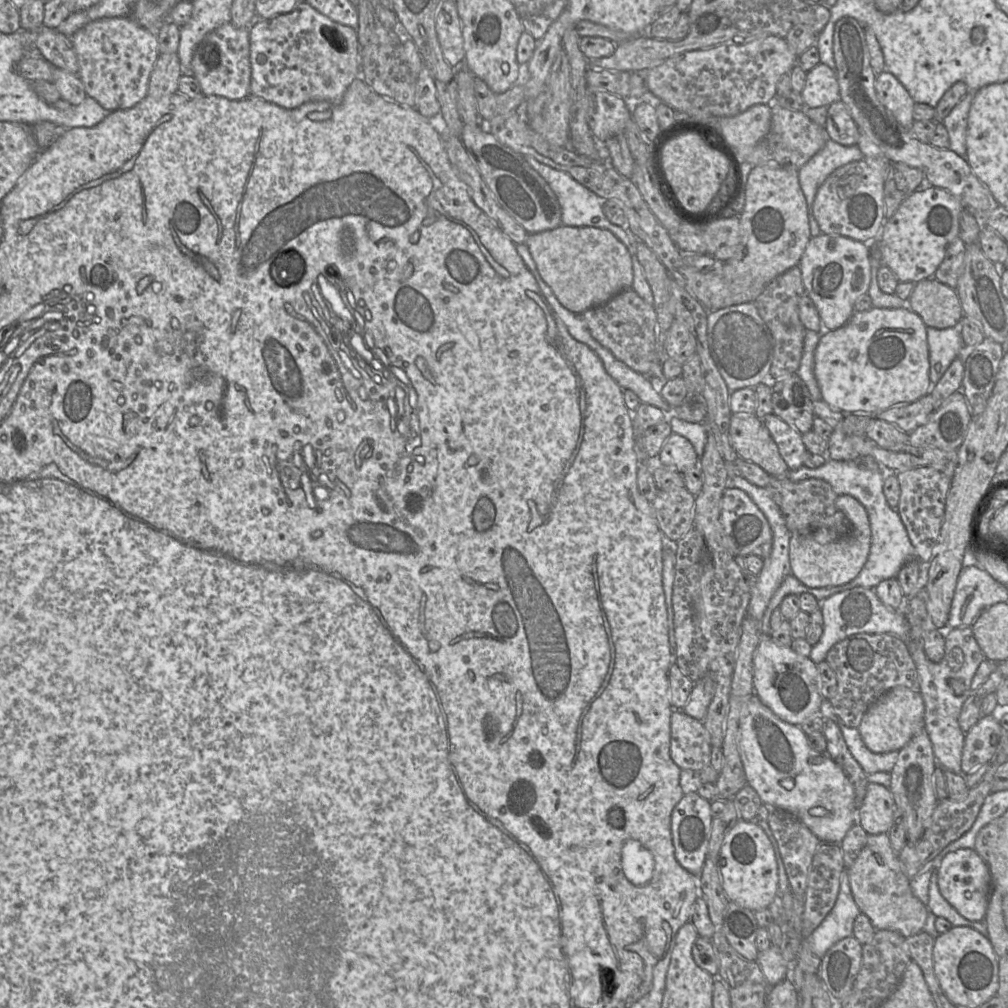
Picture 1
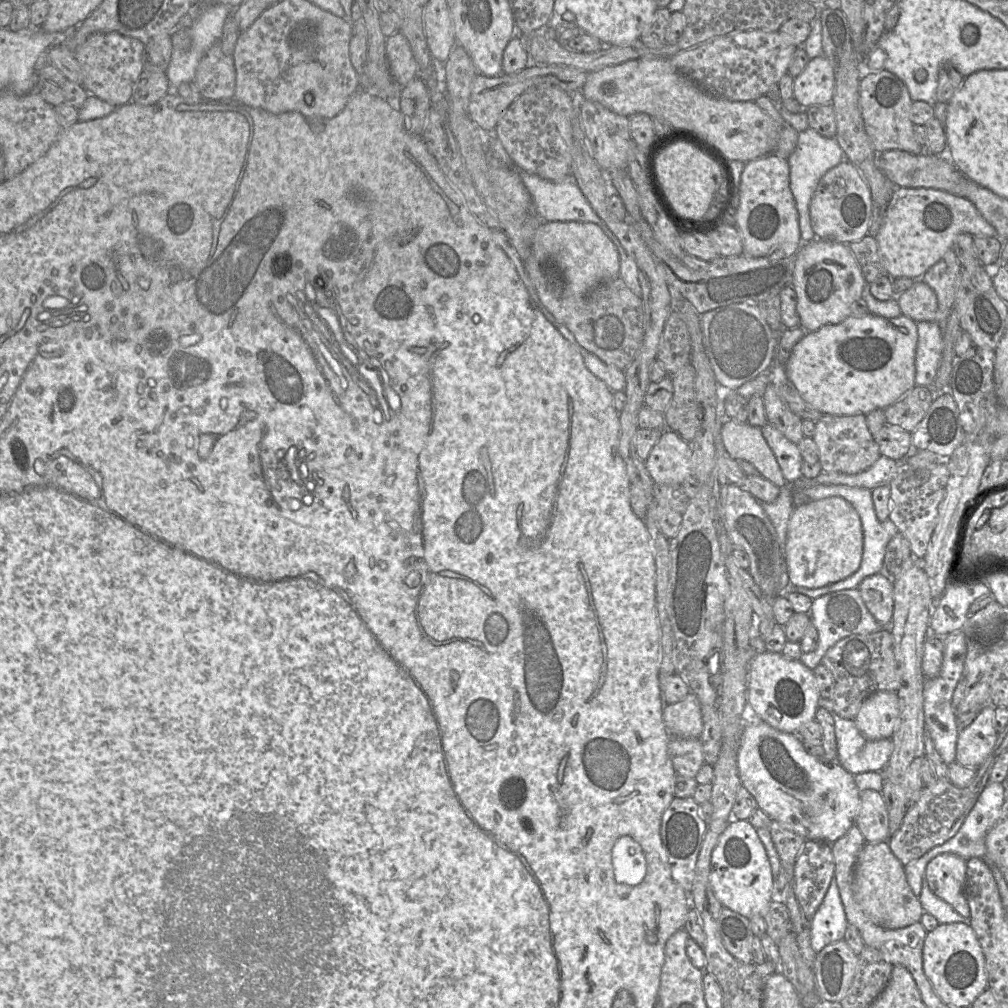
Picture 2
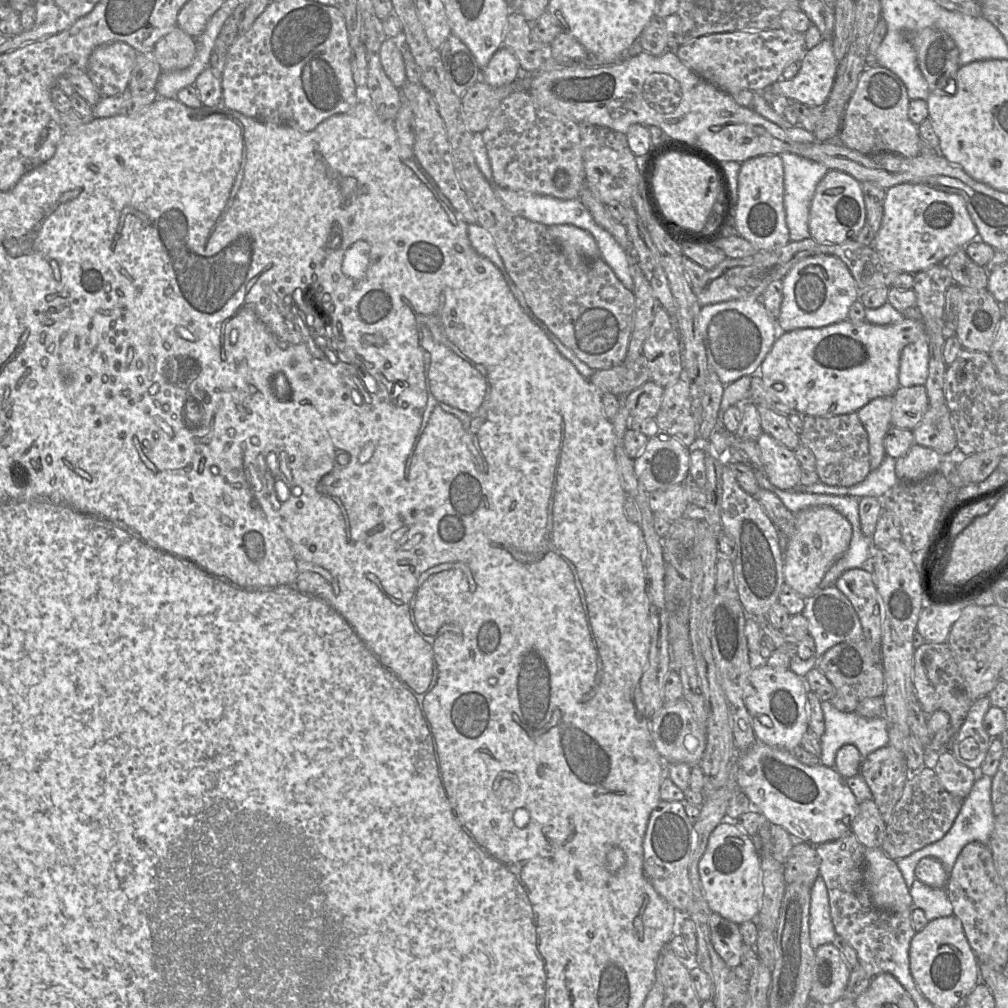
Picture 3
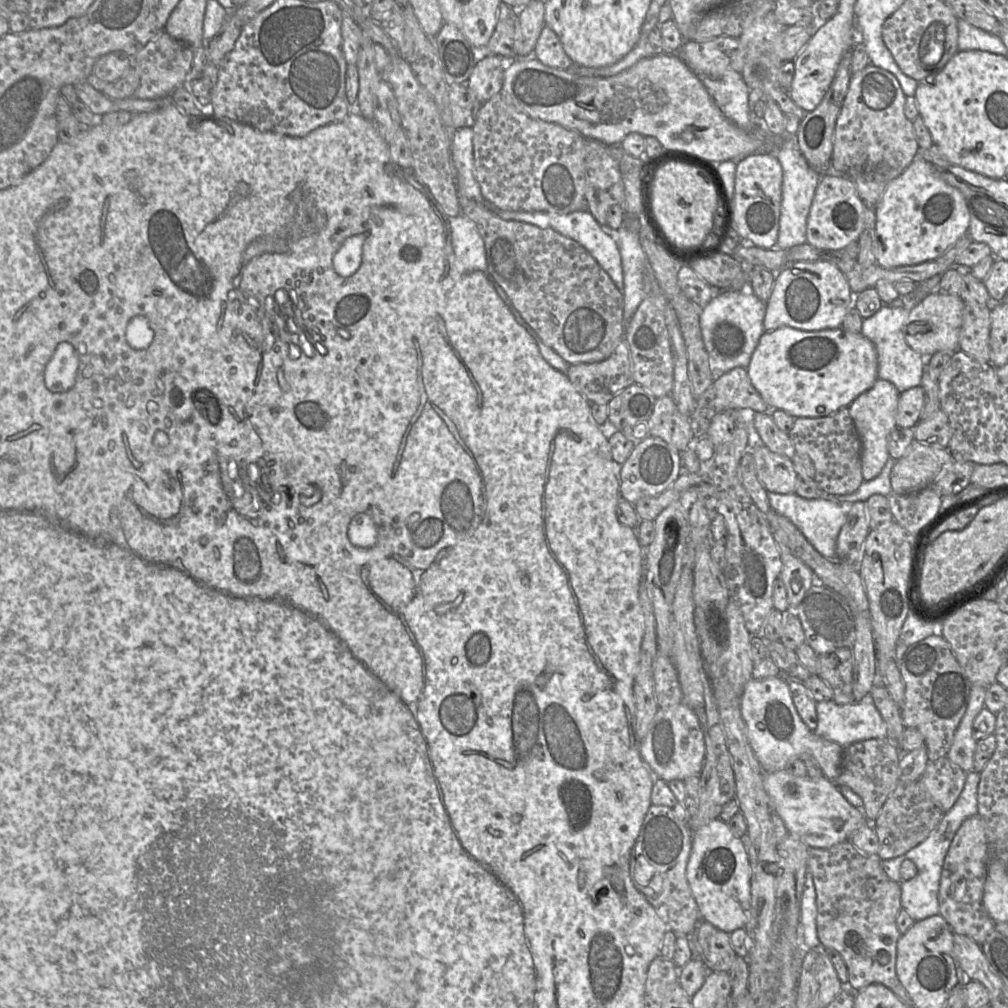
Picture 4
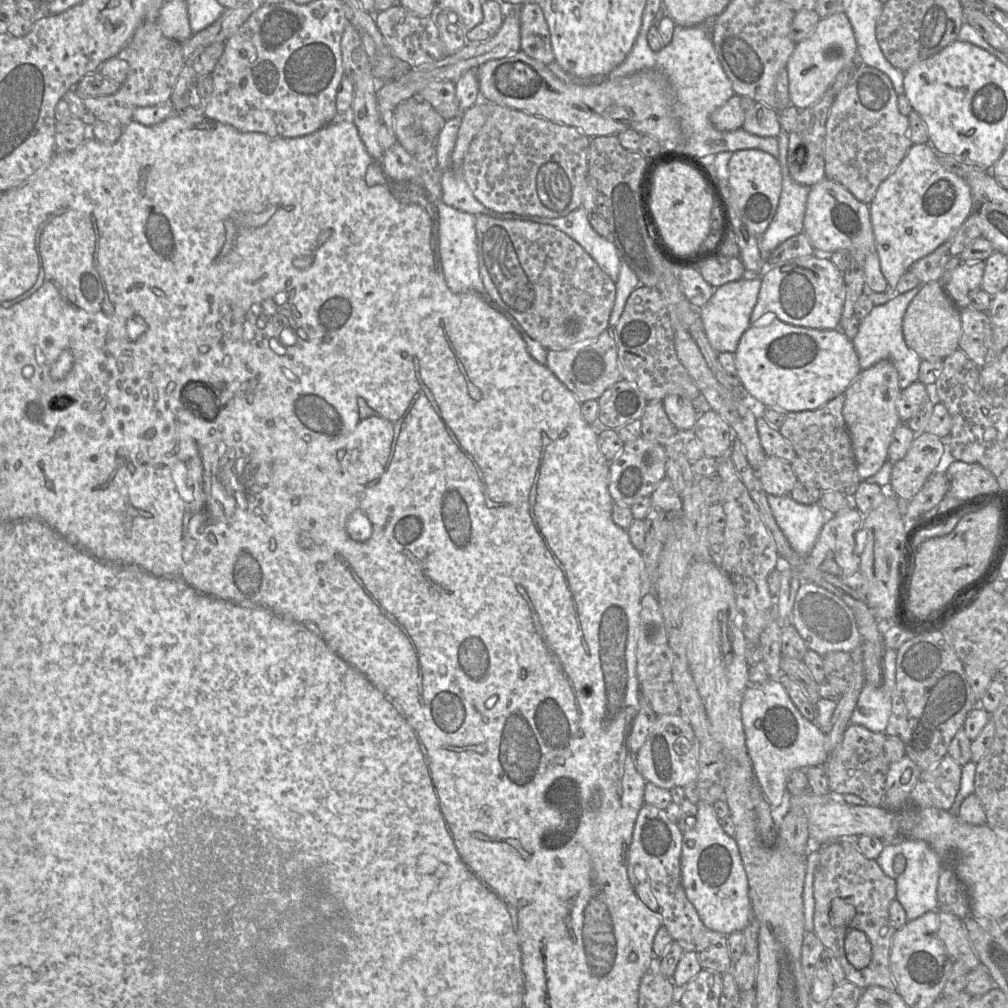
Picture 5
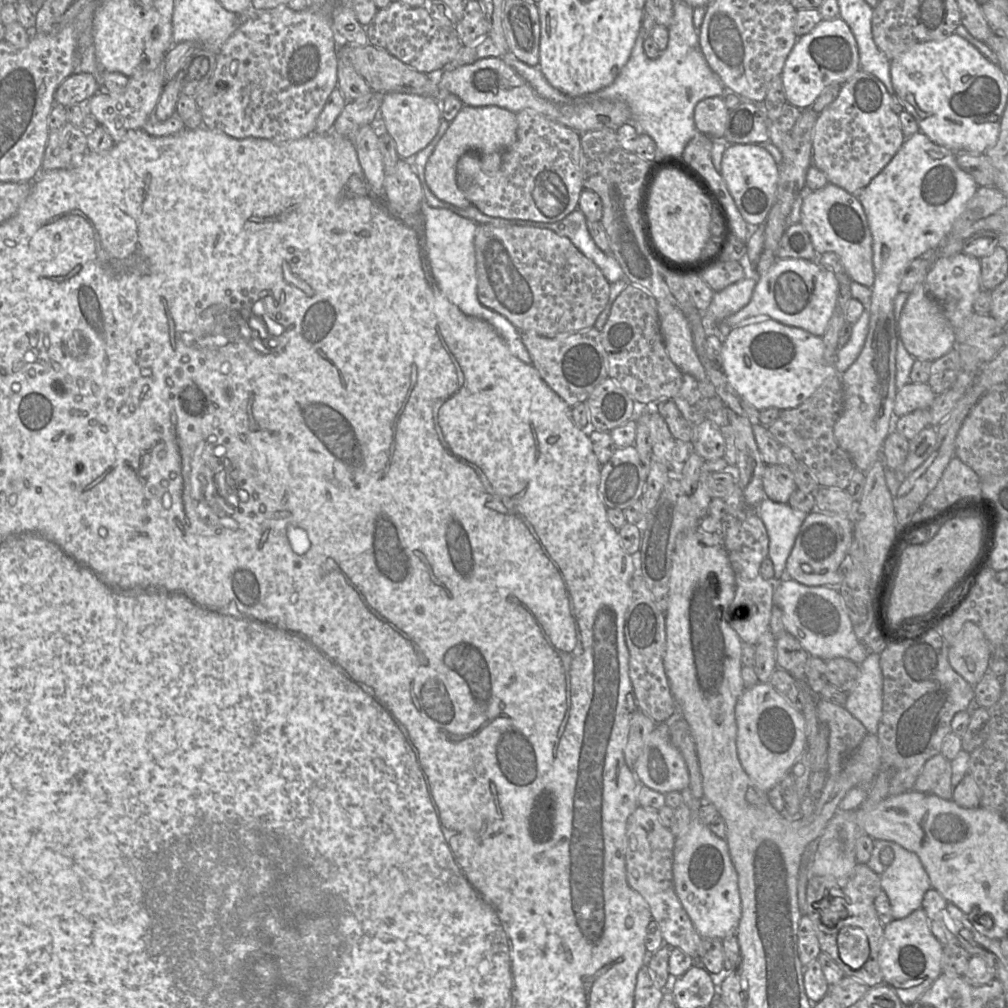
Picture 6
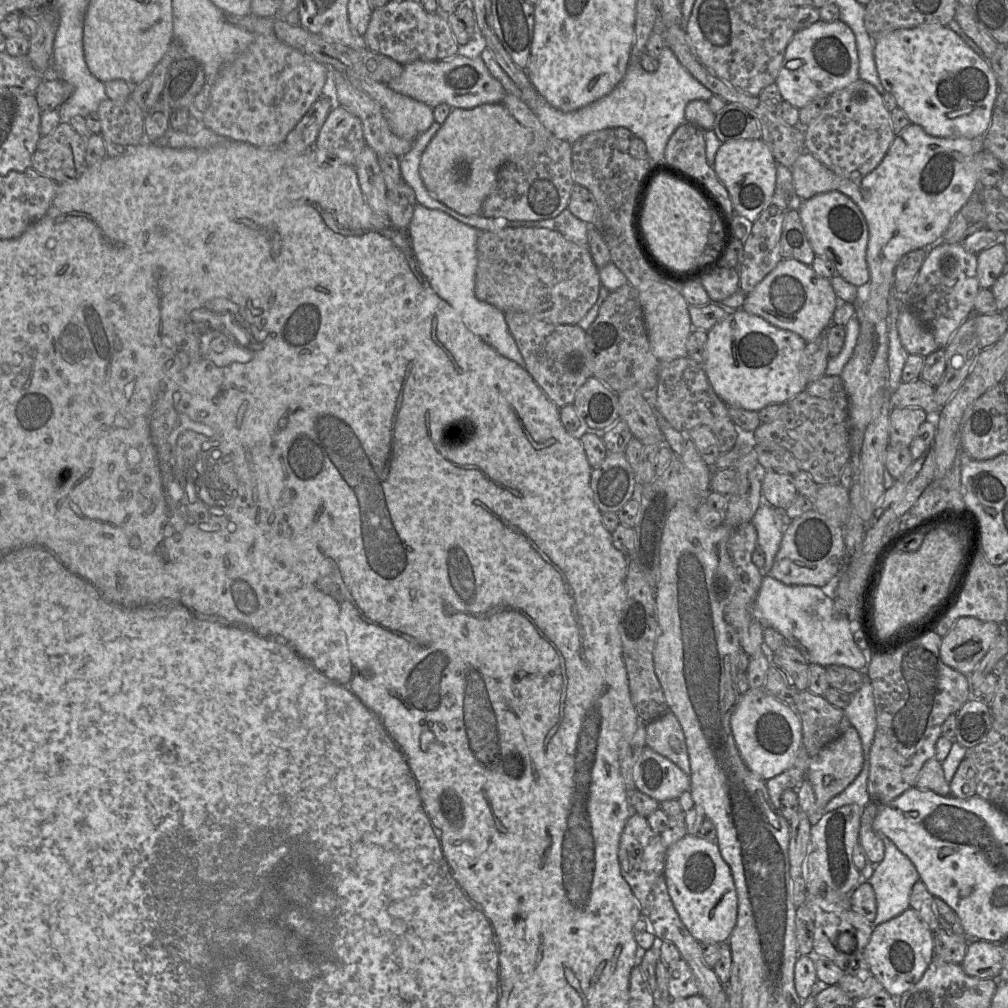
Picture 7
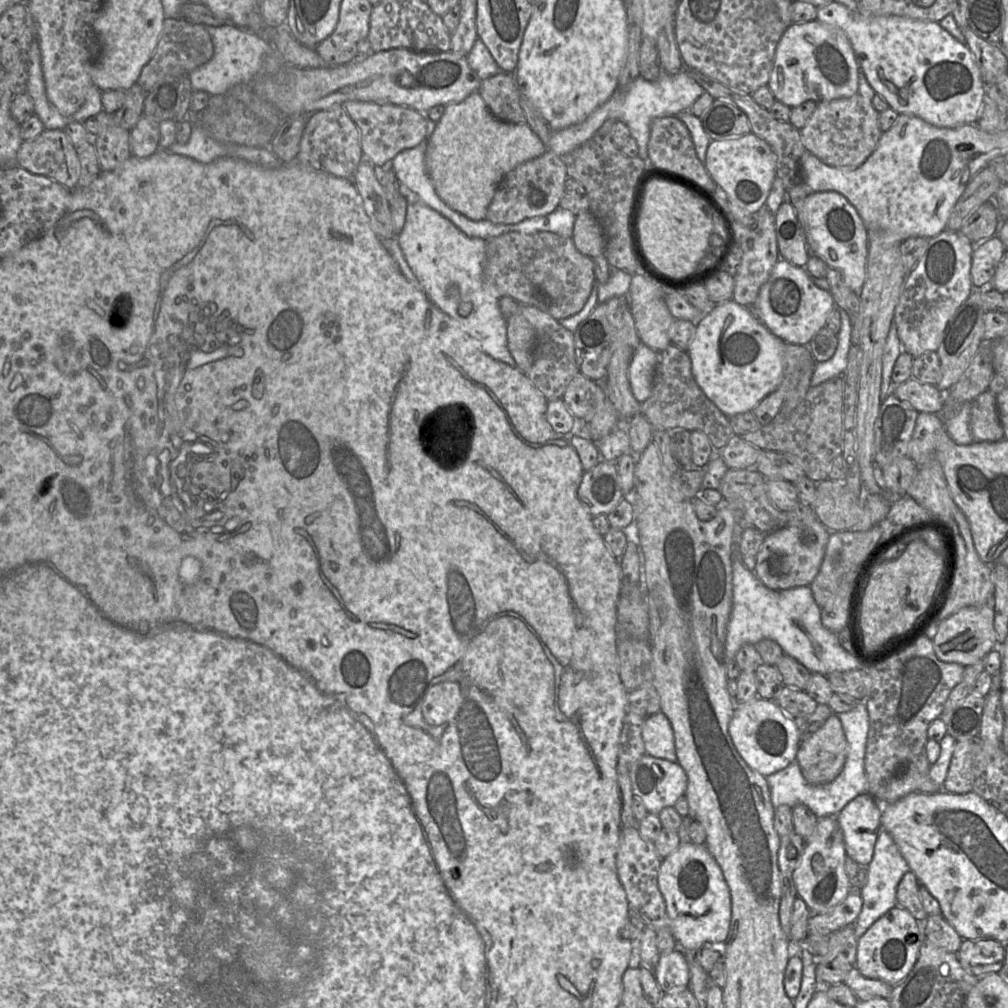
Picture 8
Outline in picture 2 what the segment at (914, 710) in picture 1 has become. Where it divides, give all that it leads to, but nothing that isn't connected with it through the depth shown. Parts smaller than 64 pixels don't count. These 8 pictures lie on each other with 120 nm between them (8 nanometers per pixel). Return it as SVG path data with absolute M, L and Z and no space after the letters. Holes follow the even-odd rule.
M880 691L863 702L854 721L859 732L867 740L891 739L898 725L899 715L897 693Z

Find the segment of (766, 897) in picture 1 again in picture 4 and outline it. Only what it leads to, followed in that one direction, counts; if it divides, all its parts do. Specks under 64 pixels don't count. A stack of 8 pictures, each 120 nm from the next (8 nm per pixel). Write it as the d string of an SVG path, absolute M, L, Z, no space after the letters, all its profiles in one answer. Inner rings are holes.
M712 820L692 835L686 877L703 921L727 933L744 928L751 908L751 867L742 840L732 834L725 821Z

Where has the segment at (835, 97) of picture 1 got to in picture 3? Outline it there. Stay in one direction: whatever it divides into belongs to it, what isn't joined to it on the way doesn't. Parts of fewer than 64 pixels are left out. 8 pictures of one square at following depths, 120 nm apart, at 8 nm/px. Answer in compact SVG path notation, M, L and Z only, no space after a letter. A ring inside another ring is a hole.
M822 39L815 47L805 52L801 61L801 68L795 77L790 80L780 79L765 90L783 95L790 99L790 101L797 101L809 107L823 107L833 87L838 68L832 39Z

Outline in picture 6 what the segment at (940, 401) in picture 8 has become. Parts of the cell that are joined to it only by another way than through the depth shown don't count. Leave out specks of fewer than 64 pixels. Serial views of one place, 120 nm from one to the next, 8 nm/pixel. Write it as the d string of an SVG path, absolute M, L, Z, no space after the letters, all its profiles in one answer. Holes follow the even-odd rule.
M908 383L897 391L893 414L895 418L918 409L930 409L936 394L928 383Z

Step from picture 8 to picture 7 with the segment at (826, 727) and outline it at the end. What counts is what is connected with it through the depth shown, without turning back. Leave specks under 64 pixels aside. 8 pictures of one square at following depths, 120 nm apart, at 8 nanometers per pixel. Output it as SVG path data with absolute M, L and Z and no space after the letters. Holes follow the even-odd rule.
M852 726L838 739L823 747L816 756L811 757L805 780L808 780L813 787L819 811L824 812L826 804L855 780L862 770L863 763L861 739L857 730Z

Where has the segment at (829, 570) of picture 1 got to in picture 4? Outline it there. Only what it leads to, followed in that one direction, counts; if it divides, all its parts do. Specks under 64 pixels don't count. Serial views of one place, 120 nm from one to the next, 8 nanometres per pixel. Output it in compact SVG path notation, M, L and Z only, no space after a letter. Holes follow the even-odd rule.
M781 554L782 569L779 575L783 582L789 608L796 608L812 586L821 586L813 571L792 554Z

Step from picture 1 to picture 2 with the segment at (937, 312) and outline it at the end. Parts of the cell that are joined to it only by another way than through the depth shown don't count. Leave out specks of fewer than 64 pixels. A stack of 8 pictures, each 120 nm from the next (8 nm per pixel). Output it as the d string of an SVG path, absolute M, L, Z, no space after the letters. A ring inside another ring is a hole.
M921 280L895 297L901 309L901 314L914 322L936 322L938 301L933 289Z

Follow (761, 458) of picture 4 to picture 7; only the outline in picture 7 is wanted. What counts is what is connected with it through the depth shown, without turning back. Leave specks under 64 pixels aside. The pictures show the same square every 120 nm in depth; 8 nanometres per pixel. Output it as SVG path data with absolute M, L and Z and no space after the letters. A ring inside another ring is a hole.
M772 471L763 472L762 498L763 502L784 511L797 496L794 475Z

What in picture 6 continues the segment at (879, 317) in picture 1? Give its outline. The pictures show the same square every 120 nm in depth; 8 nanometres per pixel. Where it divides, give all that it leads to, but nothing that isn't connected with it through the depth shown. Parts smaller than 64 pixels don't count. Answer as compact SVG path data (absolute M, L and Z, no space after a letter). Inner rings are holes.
M923 283L909 293L900 316L899 337L909 354L918 360L935 361L956 346L956 331ZM768 320L734 328L722 339L721 369L733 389L758 411L793 409L808 399L828 378L840 376L835 368L836 354L825 349L822 337L802 329Z

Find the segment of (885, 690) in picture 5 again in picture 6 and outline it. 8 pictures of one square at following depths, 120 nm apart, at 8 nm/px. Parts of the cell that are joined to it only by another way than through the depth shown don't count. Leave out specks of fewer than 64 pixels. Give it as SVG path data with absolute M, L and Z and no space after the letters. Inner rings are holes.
M869 653L859 664L859 675L848 692L844 708L866 728L877 735L883 706L883 675L880 655Z

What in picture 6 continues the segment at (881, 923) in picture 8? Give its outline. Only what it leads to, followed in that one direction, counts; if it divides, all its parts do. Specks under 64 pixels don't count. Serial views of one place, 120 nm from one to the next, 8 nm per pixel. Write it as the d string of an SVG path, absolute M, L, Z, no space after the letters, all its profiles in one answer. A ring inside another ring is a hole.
M917 909L903 919L884 926L878 962L883 984L897 994L903 1005L911 1006L942 973L943 945L931 933L926 913Z

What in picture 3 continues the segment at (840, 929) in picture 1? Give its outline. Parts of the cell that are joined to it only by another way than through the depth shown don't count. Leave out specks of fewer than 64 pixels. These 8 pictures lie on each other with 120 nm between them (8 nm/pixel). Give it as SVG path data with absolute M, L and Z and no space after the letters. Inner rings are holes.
M818 877L811 887L809 908L809 935L812 948L830 944L836 938L830 915L829 897L822 877Z

